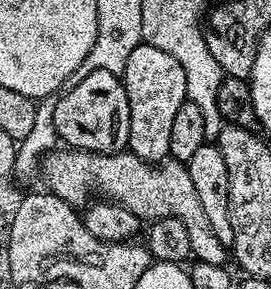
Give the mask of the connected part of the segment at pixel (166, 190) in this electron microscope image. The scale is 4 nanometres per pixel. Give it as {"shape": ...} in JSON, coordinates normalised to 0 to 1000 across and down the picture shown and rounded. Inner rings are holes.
{"shape":[[[251,505],[214,516],[166,554],[162,647],[196,675],[273,713],[325,709],[347,685],[384,685],[483,727],[483,740],[528,768],[661,754],[690,789],[690,810],[705,810],[712,886],[768,913],[827,917],[838,865],[808,824],[793,824],[779,768],[764,768],[764,740],[749,740],[749,713],[734,702],[734,671],[720,671],[720,630],[705,630],[697,585],[672,557],[605,547],[554,561],[472,519],[395,529],[314,526]]]}

